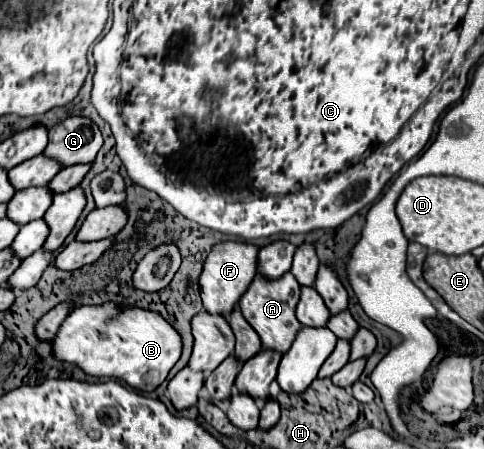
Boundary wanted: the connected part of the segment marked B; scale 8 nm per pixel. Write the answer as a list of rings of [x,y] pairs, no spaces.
[[[112,303],[98,305],[98,307],[78,307],[74,309],[60,325],[60,331],[52,339],[52,355],[58,361],[74,363],[90,377],[114,377],[124,383],[128,383],[132,389],[152,393],[158,389],[164,379],[168,377],[168,371],[176,365],[182,353],[182,341],[180,335],[174,331],[170,323],[166,323],[158,313],[144,311],[140,307],[124,307],[118,309]]]

